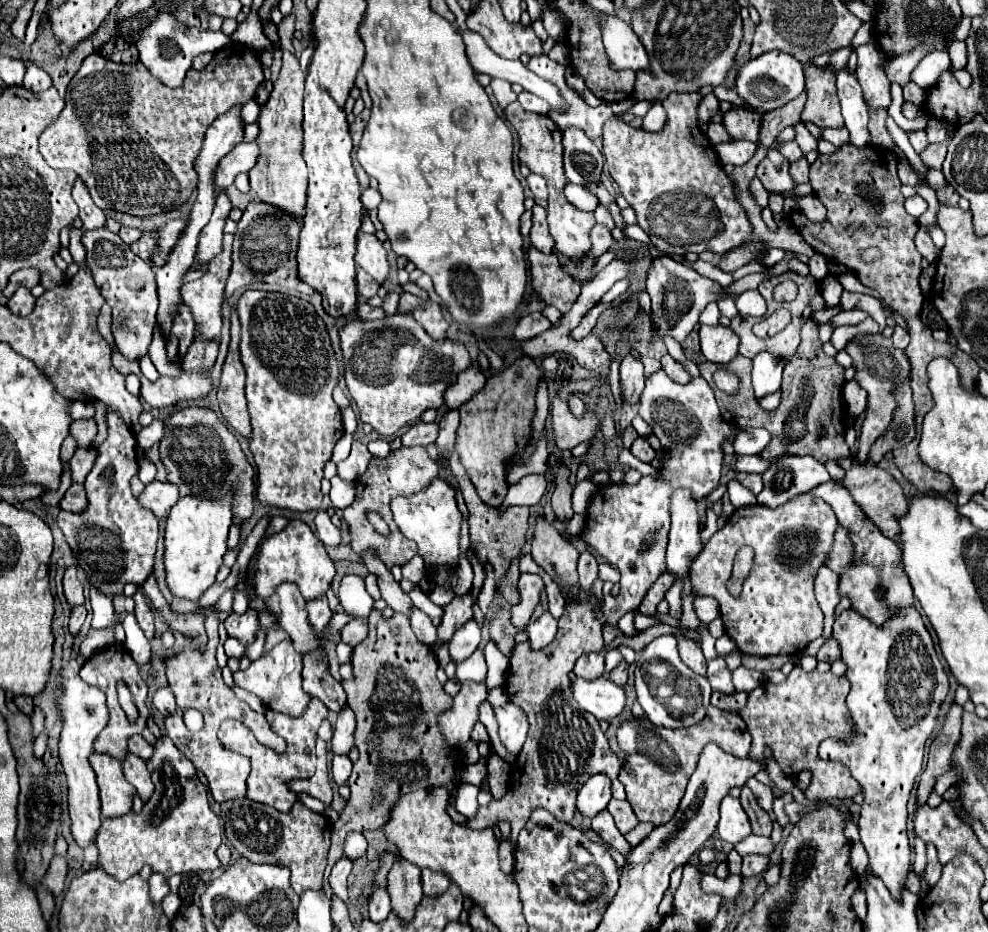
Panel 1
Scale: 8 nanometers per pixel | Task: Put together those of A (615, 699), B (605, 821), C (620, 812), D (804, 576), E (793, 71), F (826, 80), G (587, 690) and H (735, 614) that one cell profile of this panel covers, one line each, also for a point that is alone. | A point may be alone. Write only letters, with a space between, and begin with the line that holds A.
A G
B
C
D H
E
F

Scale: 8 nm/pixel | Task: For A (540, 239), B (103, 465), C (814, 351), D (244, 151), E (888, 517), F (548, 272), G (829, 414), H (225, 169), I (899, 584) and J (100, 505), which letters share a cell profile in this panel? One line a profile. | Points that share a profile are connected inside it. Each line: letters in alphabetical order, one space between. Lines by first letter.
A
B J
C G
D H
E
F
I

